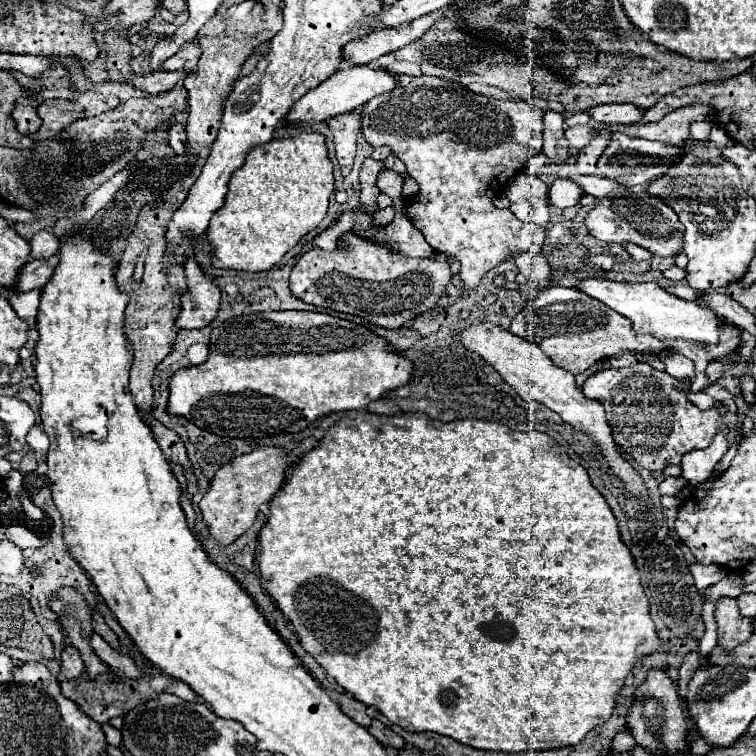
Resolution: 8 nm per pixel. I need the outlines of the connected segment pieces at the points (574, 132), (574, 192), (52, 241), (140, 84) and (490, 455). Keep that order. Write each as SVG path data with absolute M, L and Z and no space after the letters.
M578 125L569 127L565 131L565 137L568 143L570 143L569 148L571 153L575 155L577 151L592 140L594 132L591 130L591 125Z
M557 179L547 193L547 199L553 207L565 209L565 207L573 207L579 203L579 197L583 195L583 189L579 185L575 185L573 181L567 179Z
M39 231L33 235L29 245L31 245L31 257L33 259L49 259L49 257L57 255L61 241L47 231Z
M153 71L143 77L135 75L127 83L133 85L135 89L143 89L143 91L155 95L155 93L165 93L165 91L173 89L173 85L179 85L179 81L183 81L187 75L189 73L185 73L185 71Z
M407 411L401 415L373 415L373 413L359 413L357 419L341 417L333 427L329 427L319 441L315 449L311 449L307 455L303 455L299 461L293 463L291 471L287 473L285 485L279 489L279 493L269 503L269 517L265 525L259 531L259 557L257 557L259 573L261 573L261 585L275 601L277 609L291 621L295 627L295 635L299 637L301 647L315 657L319 665L327 669L327 673L357 701L375 707L381 715L385 715L393 725L403 727L405 731L431 731L437 735L451 737L463 745L469 745L473 749L485 749L485 751L507 751L507 753L519 753L519 751L537 751L537 749L555 749L555 747L567 747L577 745L593 727L605 723L611 717L611 711L615 707L615 695L625 683L625 677L631 673L637 659L649 655L659 647L659 637L655 633L655 625L649 617L649 603L643 593L643 587L639 583L639 573L635 569L635 563L631 561L631 553L627 553L627 545L623 545L617 519L613 517L607 501L603 495L591 485L587 471L569 459L569 455L563 451L561 445L547 441L543 433L513 433L507 425L481 421L481 419L461 419L461 421L431 421L425 413L419 411Z

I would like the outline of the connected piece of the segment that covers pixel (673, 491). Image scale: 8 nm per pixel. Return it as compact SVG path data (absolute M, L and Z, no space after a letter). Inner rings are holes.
M667 477L661 485L659 485L659 491L661 491L661 495L677 495L683 487L687 485L687 481L683 479L683 477Z

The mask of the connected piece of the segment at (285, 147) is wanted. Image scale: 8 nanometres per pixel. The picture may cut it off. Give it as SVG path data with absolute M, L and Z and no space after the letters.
M301 133L293 139L269 141L267 145L253 147L247 155L247 161L237 169L229 181L229 191L225 195L225 205L211 217L207 227L207 241L213 247L213 255L219 263L213 263L219 269L235 271L269 271L281 261L281 257L295 247L301 237L313 231L325 217L329 197L333 195L333 165L327 157L325 137L319 133Z

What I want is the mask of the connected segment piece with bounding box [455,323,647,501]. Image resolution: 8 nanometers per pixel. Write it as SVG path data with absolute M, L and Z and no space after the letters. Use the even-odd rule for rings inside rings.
M477 323L471 325L463 331L459 331L457 341L471 353L477 353L483 357L483 361L487 365L491 365L505 383L509 383L525 401L539 401L549 409L557 409L557 413L565 413L565 421L585 433L589 433L595 441L603 441L603 453L607 457L607 463L611 465L611 469L617 473L617 477L621 477L627 485L627 489L641 501L645 501L645 485L641 481L641 475L621 457L621 449L615 445L613 437L611 437L611 427L607 425L605 413L603 413L603 405L599 405L597 401L591 401L587 397L583 397L583 391L575 385L575 377L563 369L559 369L557 365L553 365L553 361L537 347L531 345L527 341L523 341L521 337L509 333L507 329L495 325L495 323Z

